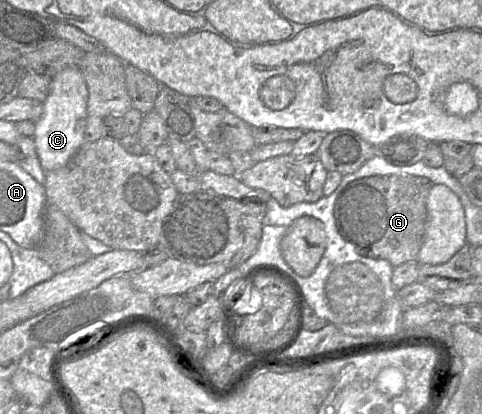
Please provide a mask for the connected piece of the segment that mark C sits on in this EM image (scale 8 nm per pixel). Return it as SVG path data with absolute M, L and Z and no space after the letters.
M79 66L68 67L52 78L43 113L36 122L34 143L44 171L65 166L84 143L88 120L88 88Z

